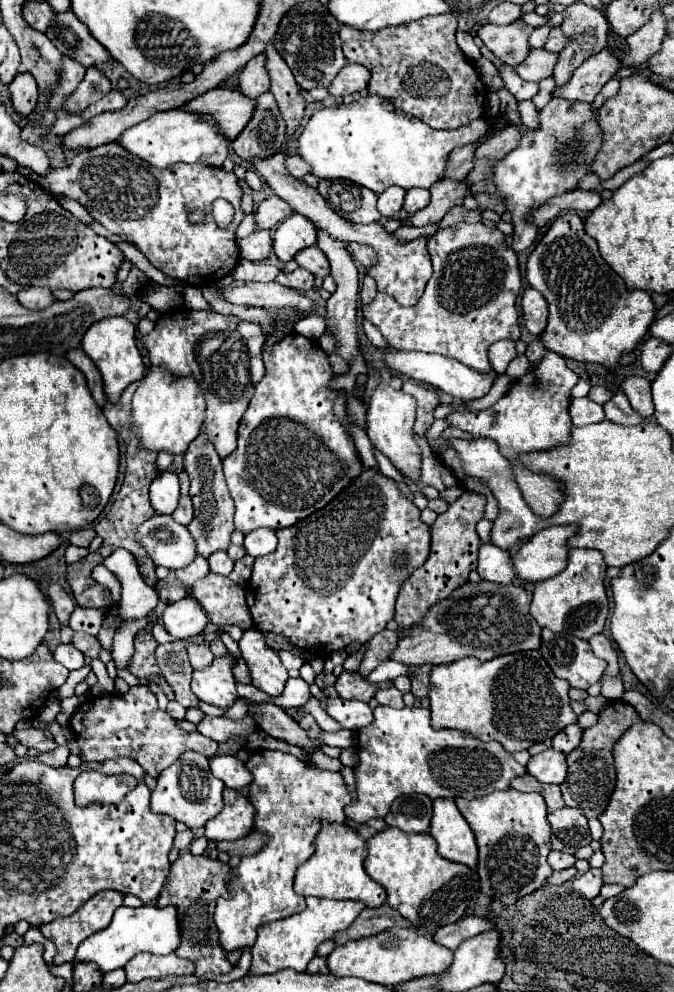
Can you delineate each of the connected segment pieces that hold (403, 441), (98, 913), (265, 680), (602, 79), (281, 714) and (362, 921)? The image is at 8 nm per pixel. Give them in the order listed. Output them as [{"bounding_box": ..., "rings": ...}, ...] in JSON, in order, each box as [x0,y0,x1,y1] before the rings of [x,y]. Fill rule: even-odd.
[{"bounding_box":[366,382,438,500],"rings":[[[384,382],[374,390],[372,400],[368,404],[368,428],[366,428],[370,442],[396,466],[396,470],[400,470],[406,478],[410,478],[416,484],[418,492],[426,500],[434,500],[438,498],[438,490],[434,486],[424,484],[420,478],[422,450],[414,440],[414,420],[416,420],[416,400],[412,396],[404,394],[402,390],[394,390],[390,384]]]},{"bounding_box":[40,890,124,964],"rings":[[[114,890],[100,892],[98,896],[92,896],[90,902],[86,902],[78,912],[66,918],[58,918],[50,924],[44,924],[40,932],[52,940],[58,948],[58,954],[54,958],[54,964],[74,962],[78,946],[98,930],[104,930],[112,914],[118,906],[122,906],[124,896]]]},{"bounding_box":[238,628,288,696],"rings":[[[250,628],[244,632],[238,646],[250,668],[252,686],[268,692],[270,696],[280,696],[288,680],[288,670],[282,666],[278,654],[266,646],[264,634]]]},{"bounding_box":[554,48,622,102],"rings":[[[604,48],[602,52],[590,56],[582,66],[578,66],[572,80],[564,88],[554,90],[554,96],[578,102],[594,102],[594,96],[618,72],[620,66],[622,64],[616,58],[616,52],[612,48]]]},{"bounding_box":[250,702,318,754],"rings":[[[268,702],[268,704],[250,704],[250,708],[256,706],[256,714],[258,716],[258,726],[272,738],[276,740],[286,740],[286,744],[294,744],[300,746],[302,750],[306,750],[308,754],[312,754],[318,746],[308,738],[308,734],[298,726],[298,722],[294,722],[294,718],[290,718],[282,708],[278,708],[276,704]]]},{"bounding_box":[334,902,412,944],"rings":[[[386,902],[378,908],[364,908],[360,912],[360,916],[348,926],[348,930],[340,930],[334,934],[334,942],[346,944],[348,940],[358,940],[358,938],[366,938],[366,936],[374,936],[378,932],[384,932],[388,928],[410,928],[412,924],[400,916],[398,912],[394,912]]]}]

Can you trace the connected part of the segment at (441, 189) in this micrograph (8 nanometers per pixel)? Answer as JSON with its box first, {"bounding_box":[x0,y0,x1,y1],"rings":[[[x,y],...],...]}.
{"bounding_box":[404,180,474,226],"rings":[[[438,180],[432,184],[432,202],[422,210],[414,212],[404,218],[406,226],[426,226],[426,224],[438,224],[448,210],[454,206],[462,206],[468,196],[474,196],[466,180]]]}

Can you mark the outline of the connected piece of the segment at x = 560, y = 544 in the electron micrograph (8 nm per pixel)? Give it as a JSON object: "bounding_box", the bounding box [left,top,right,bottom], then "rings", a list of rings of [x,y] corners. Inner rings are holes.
{"bounding_box":[512,524,578,582],"rings":[[[576,524],[550,526],[534,534],[512,558],[516,576],[530,582],[540,582],[556,576],[568,564],[568,540],[578,532]]]}

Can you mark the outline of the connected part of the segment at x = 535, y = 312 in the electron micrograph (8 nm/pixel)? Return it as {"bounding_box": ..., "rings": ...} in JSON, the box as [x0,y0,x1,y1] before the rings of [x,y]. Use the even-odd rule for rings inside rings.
{"bounding_box":[522,288,548,334],"rings":[[[534,288],[524,290],[524,294],[522,294],[522,314],[524,314],[524,324],[526,324],[530,334],[540,334],[546,328],[548,304],[538,290],[534,290]]]}

